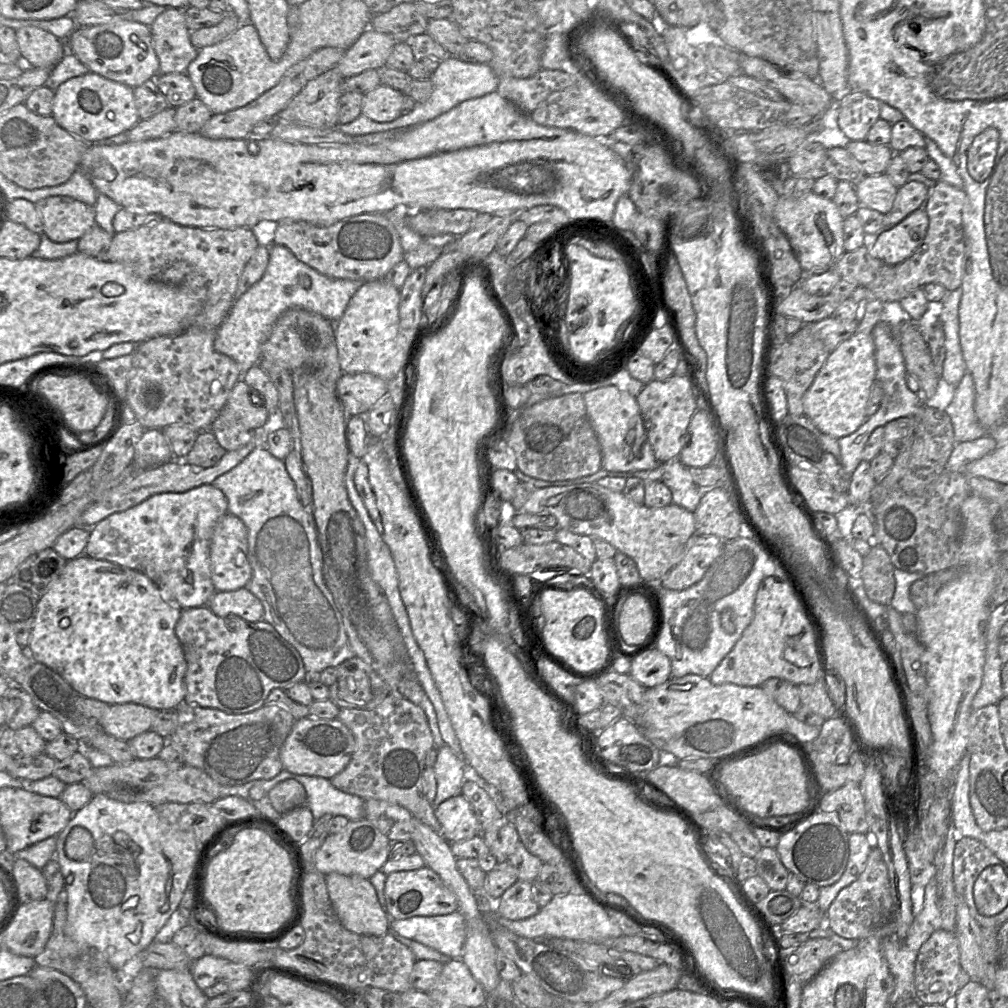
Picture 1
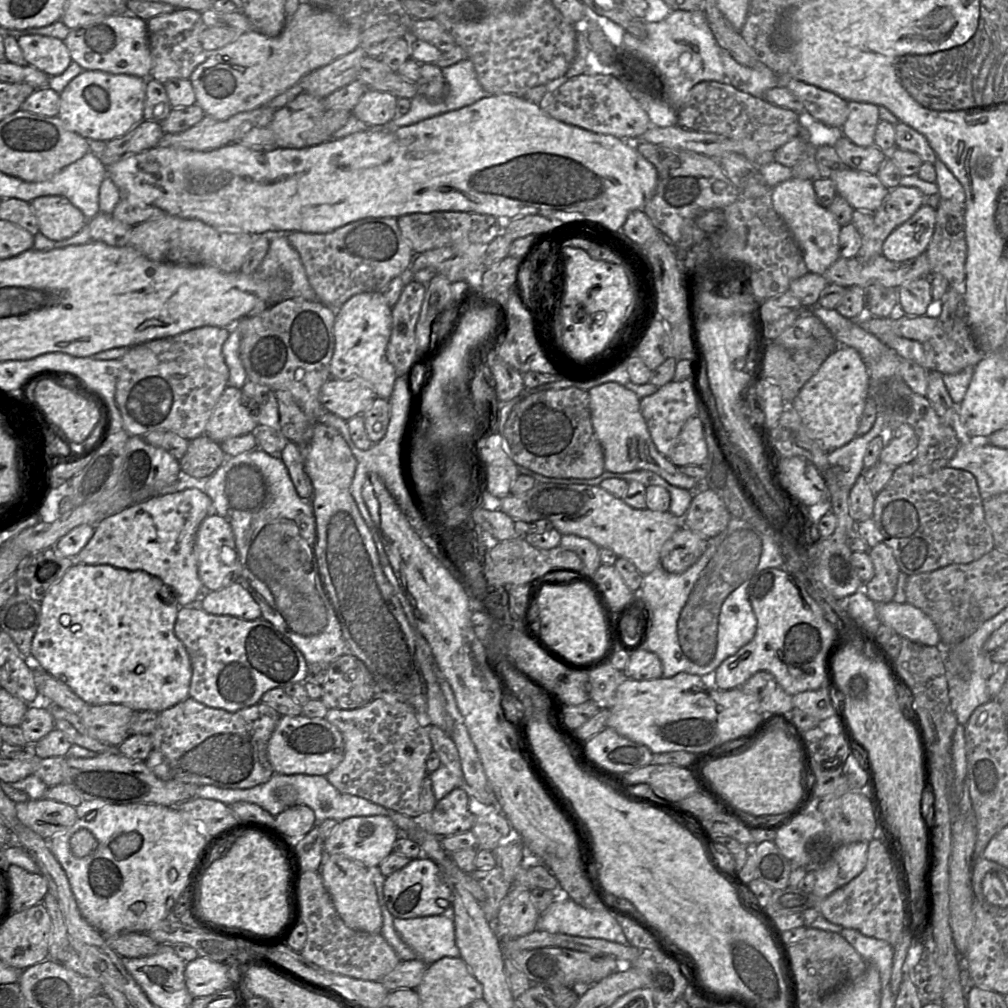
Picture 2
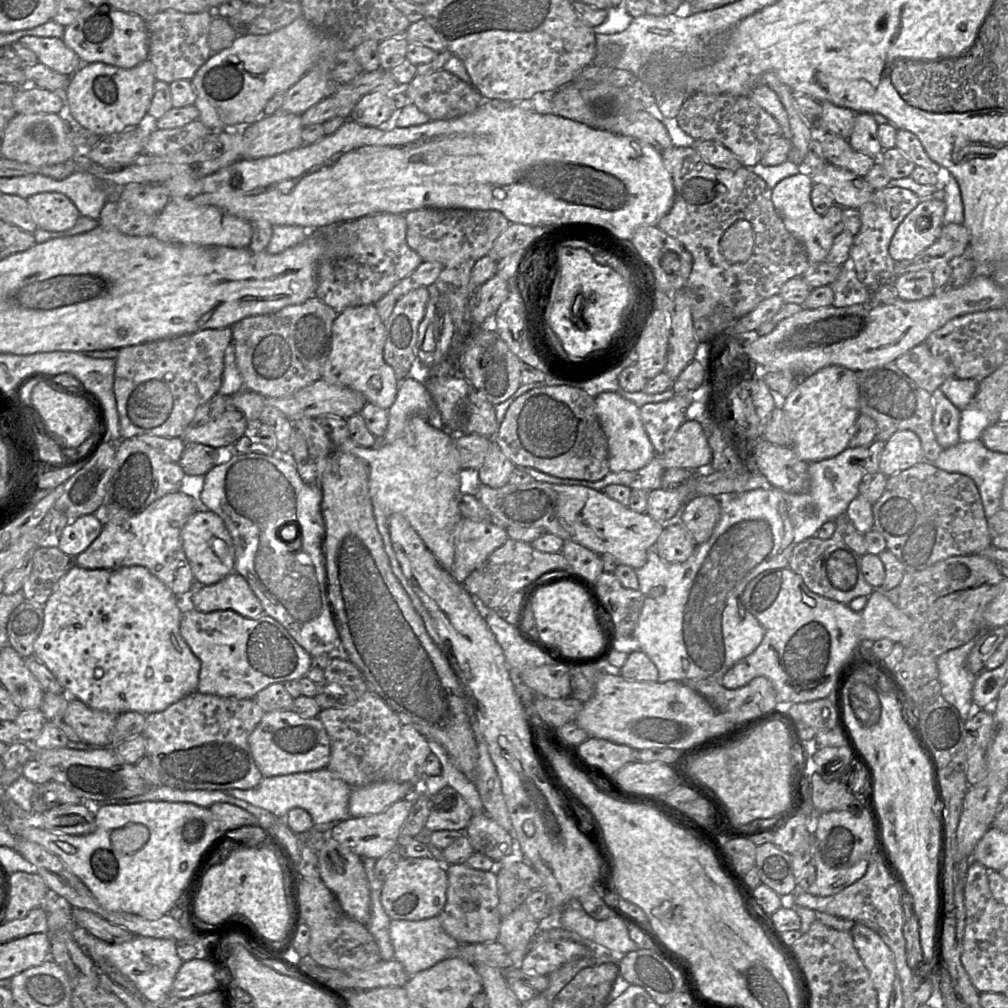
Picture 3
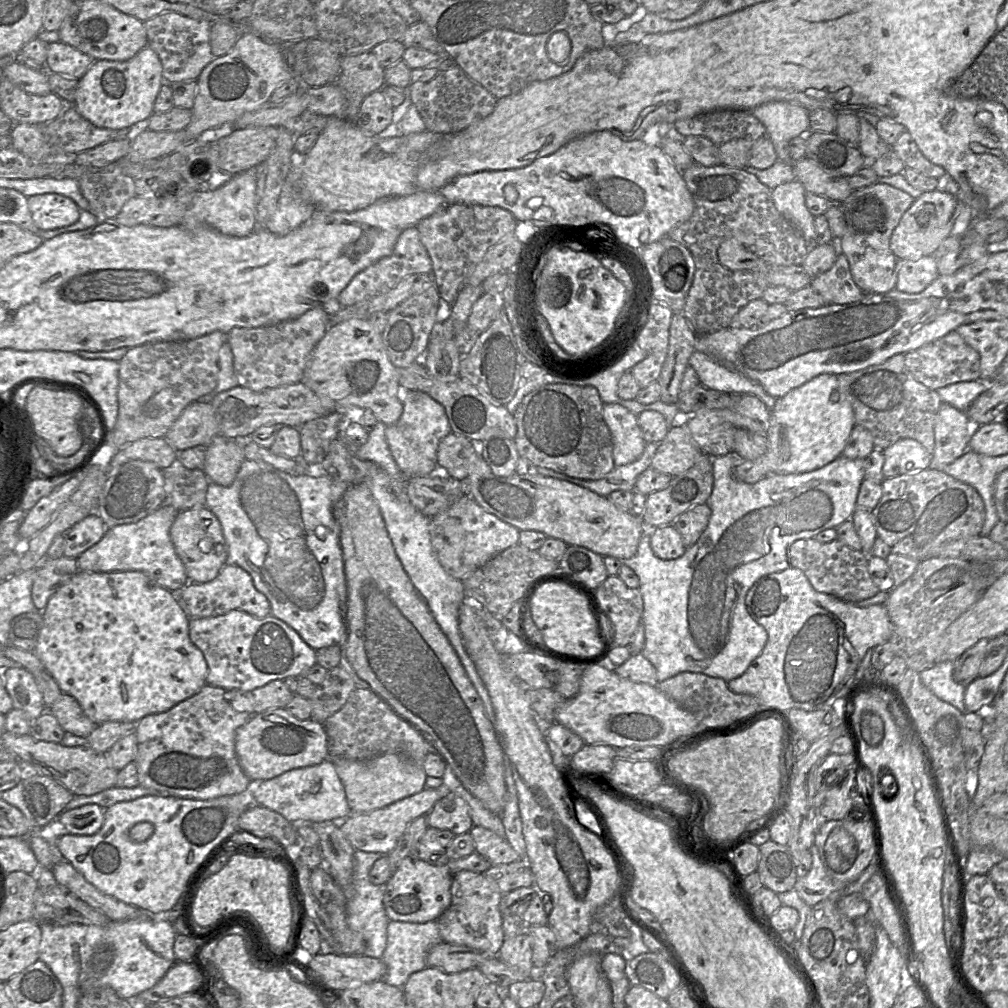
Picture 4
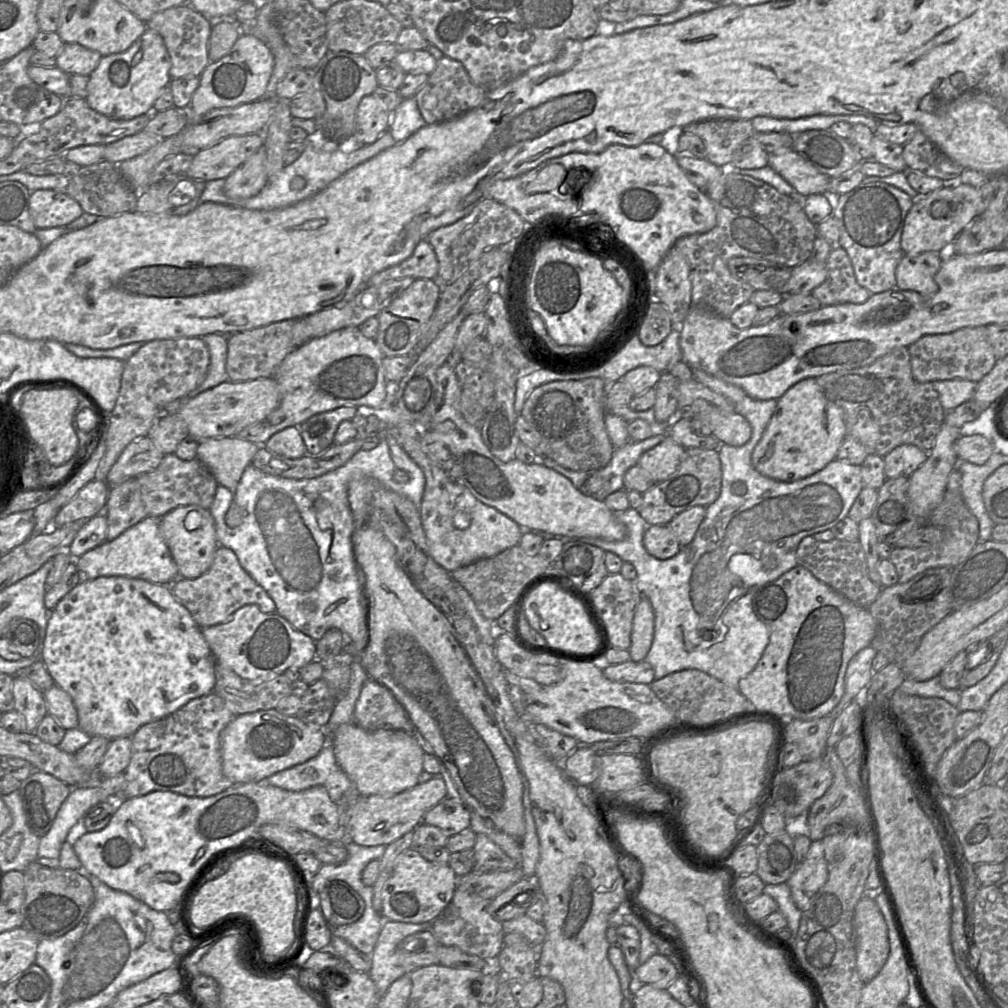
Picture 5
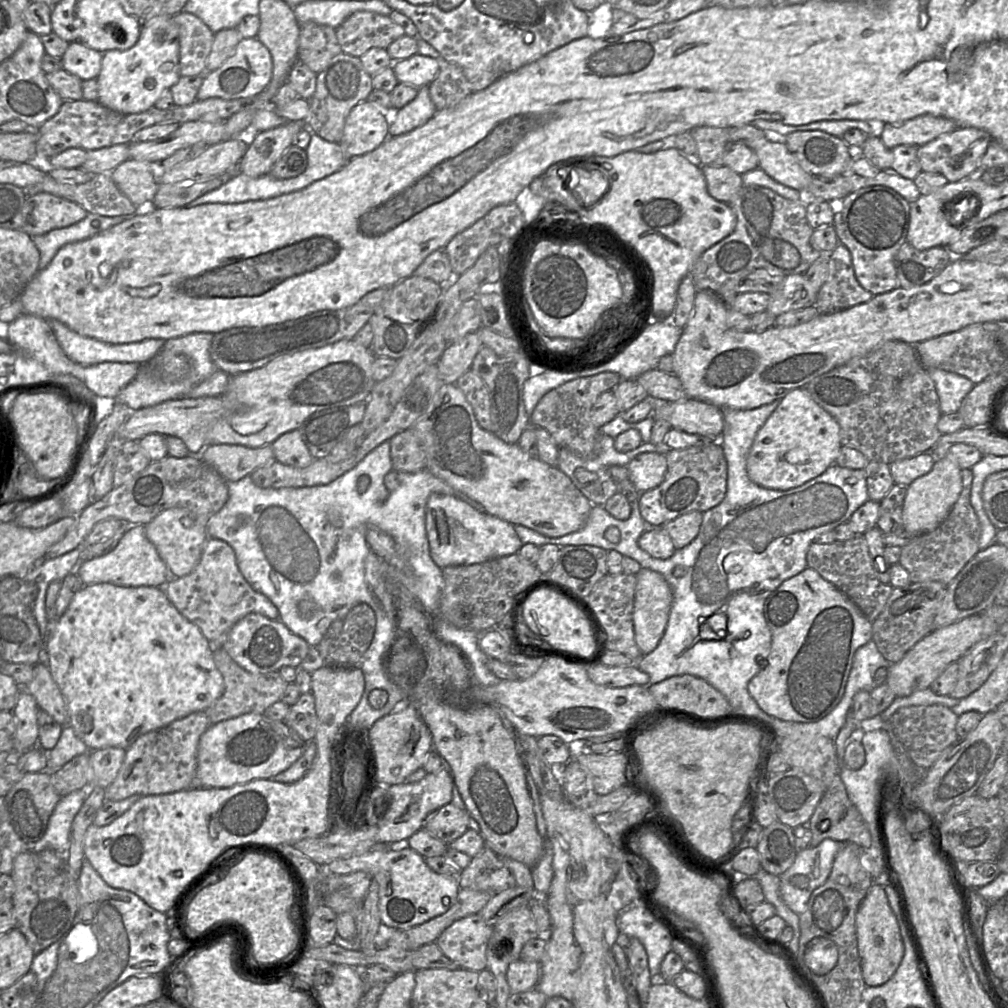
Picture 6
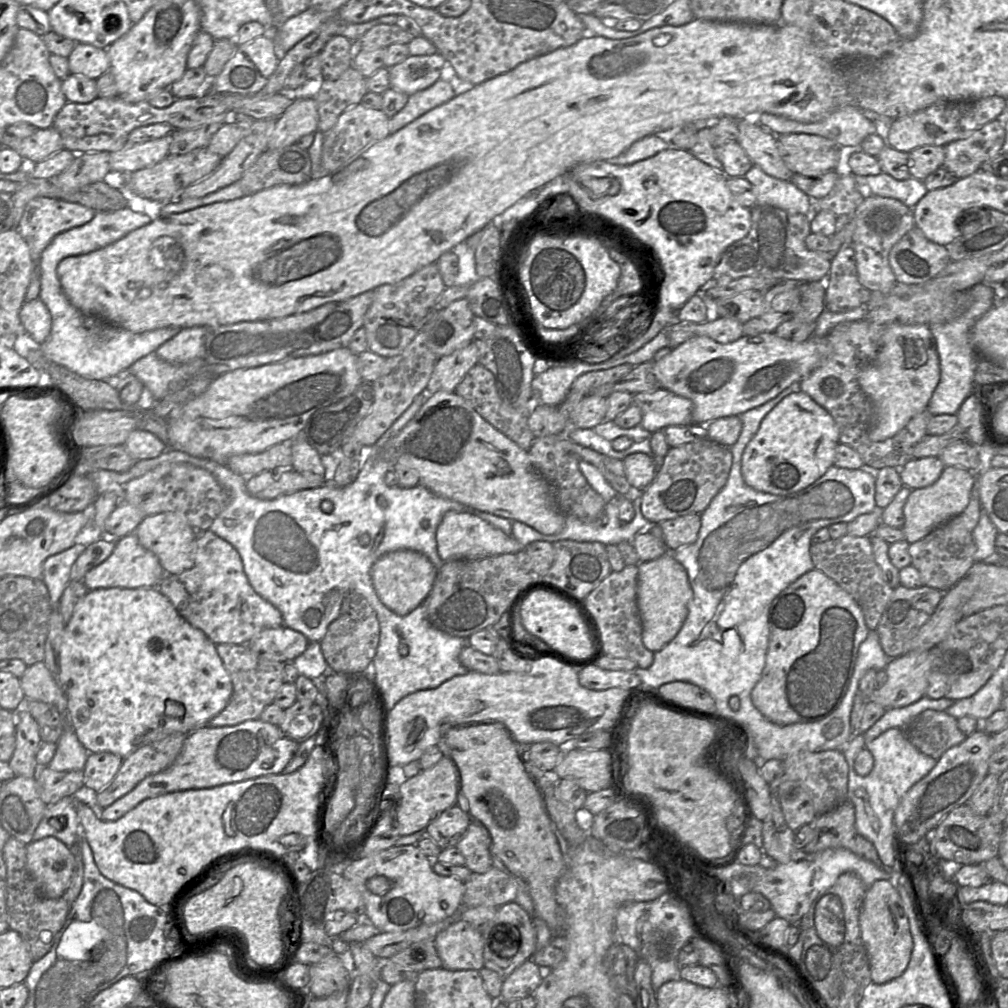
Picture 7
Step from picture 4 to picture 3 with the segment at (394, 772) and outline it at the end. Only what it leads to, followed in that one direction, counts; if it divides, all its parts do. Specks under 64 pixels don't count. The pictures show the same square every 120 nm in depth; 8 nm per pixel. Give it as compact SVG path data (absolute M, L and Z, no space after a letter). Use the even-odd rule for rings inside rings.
M385 781L351 790L348 810L351 817L379 814L393 803L411 797L415 786L409 782Z

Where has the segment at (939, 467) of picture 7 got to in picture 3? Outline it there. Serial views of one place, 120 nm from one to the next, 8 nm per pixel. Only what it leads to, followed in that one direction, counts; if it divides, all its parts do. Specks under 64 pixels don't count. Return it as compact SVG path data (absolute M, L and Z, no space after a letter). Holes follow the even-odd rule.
M901 430L886 441L879 458L879 471L890 477L924 460L917 434L910 430Z

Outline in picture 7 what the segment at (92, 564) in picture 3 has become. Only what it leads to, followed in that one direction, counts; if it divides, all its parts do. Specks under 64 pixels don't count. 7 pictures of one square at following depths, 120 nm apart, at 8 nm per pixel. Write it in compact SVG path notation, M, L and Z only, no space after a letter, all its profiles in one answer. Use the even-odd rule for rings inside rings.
M134 533L118 539L111 555L101 564L90 569L82 582L88 590L102 588L157 588L165 577L166 572L161 566L157 556L144 548Z

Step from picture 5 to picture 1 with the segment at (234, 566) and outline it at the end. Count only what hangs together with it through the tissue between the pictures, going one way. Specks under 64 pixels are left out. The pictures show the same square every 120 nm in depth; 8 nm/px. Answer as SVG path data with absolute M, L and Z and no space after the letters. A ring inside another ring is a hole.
M246 587L215 592L207 607L219 617L237 615L249 622L263 620L264 608L261 601Z

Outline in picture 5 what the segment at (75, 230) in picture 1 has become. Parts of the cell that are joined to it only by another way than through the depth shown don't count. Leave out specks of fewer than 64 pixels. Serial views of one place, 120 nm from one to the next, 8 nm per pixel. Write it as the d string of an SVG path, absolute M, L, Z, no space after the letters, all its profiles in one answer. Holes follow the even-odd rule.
M33 191L29 214L36 229L66 227L84 213L79 203L64 191Z

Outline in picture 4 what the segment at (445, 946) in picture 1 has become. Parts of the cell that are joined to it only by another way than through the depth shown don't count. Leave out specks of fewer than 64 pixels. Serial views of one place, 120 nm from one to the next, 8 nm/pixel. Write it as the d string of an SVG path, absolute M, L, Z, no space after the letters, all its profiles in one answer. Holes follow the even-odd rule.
M390 920L387 927L387 943L381 960L387 967L383 981L402 988L409 976L427 967L428 951L442 942L436 921L411 923Z

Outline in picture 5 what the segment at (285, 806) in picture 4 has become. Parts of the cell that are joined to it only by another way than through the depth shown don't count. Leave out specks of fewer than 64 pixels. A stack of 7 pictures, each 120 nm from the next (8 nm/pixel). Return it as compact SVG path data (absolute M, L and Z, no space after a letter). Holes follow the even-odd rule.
M331 743L326 744L310 760L275 773L258 783L292 792L323 786L335 803L342 799L349 788L355 787L338 765Z

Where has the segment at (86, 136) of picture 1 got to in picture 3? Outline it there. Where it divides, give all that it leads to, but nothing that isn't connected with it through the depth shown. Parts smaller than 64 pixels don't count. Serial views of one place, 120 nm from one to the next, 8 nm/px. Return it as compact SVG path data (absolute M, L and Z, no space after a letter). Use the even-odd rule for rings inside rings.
M149 59L131 69L104 63L83 64L65 90L68 116L99 137L137 127L148 112L154 95L155 67Z

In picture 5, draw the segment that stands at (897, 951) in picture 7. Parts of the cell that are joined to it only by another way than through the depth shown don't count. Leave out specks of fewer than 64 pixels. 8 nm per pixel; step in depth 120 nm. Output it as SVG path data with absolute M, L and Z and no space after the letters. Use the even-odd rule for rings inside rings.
M861 897L854 909L853 927L857 971L866 984L881 971L890 952L887 924L874 899Z

